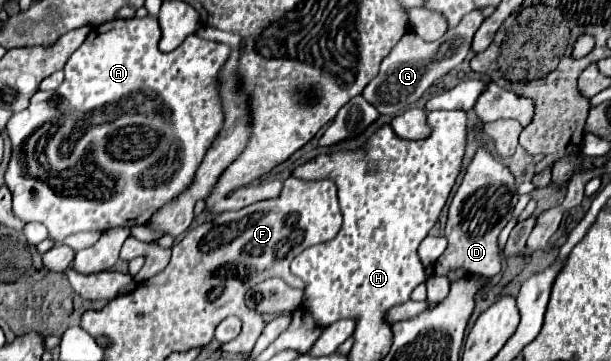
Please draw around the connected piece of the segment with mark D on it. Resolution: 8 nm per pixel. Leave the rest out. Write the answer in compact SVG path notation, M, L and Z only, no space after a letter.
M481 147L467 173L451 199L449 219L445 227L445 237L449 241L445 253L435 263L435 275L449 275L451 271L461 271L465 275L481 273L493 277L501 271L501 253L497 249L497 235L511 219L511 213L517 203L517 187L511 171L495 161L485 147Z

